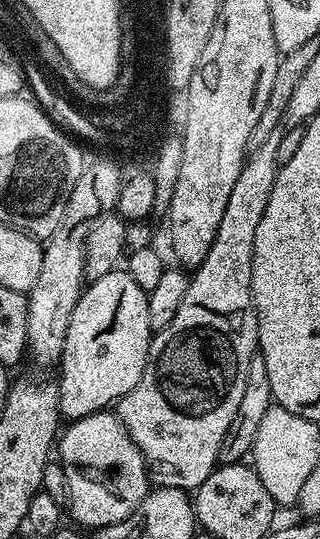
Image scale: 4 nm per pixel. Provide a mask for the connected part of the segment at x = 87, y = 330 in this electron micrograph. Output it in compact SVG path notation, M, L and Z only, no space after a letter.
M121 268L111 271L107 276L102 278L92 279L82 289L79 300L75 304L75 312L71 312L71 324L67 328L67 340L63 348L63 356L61 357L61 365L59 367L59 389L61 392L61 412L66 419L72 420L75 418L82 418L88 414L96 414L97 411L112 407L123 395L131 392L131 388L135 388L135 384L139 384L139 380L143 376L143 368L145 361L149 355L149 344L151 341L151 331L149 328L149 321L147 320L147 300L149 299L148 293L139 288L139 284L135 284L135 280L131 280L131 276Z

